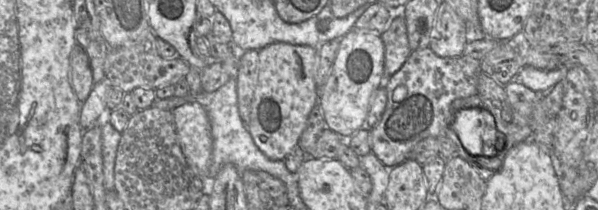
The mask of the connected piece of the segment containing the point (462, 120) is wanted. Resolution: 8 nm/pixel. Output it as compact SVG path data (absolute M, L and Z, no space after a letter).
M479 107L458 110L451 128L473 157L490 158L498 154L495 147L498 131L489 111Z

